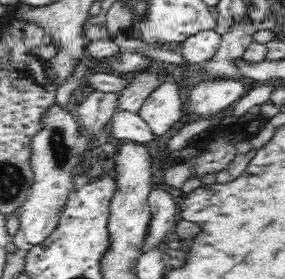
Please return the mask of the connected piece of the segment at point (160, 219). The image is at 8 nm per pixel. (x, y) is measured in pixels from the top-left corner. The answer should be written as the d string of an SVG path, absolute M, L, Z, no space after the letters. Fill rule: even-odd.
M152 187L148 202L151 208L151 221L147 231L147 243L143 249L145 252L155 243L161 243L160 245L164 246L163 239L167 237L167 231L171 231L176 226L175 213L177 213L177 204L173 195L163 187Z

